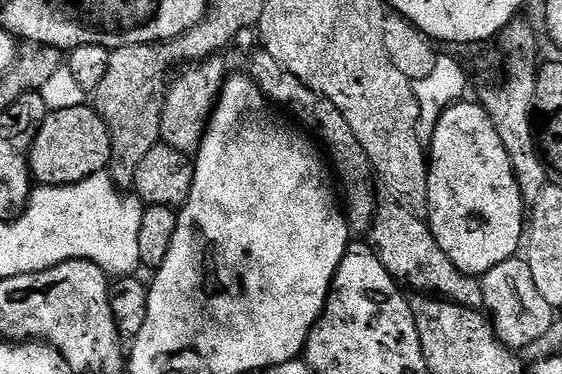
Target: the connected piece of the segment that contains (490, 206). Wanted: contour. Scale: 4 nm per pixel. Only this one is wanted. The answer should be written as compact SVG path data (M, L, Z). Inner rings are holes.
M458 102L446 109L438 120L434 134L427 144L429 161L429 215L427 223L435 242L439 242L439 250L455 262L455 266L463 274L484 278L499 262L507 262L518 255L527 232L527 205L521 197L519 182L515 170L511 166L511 158L480 103L465 104Z

